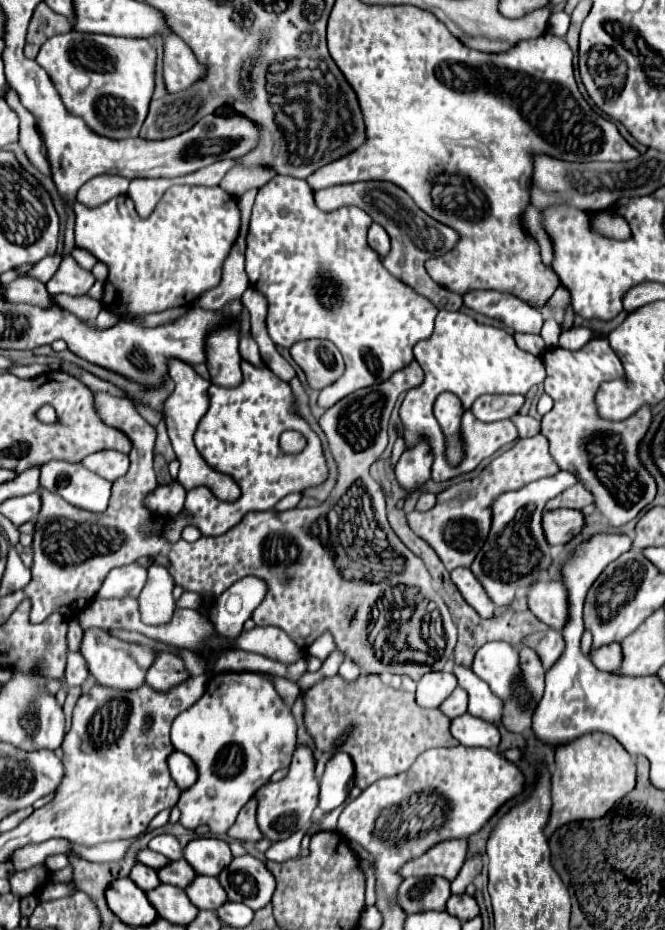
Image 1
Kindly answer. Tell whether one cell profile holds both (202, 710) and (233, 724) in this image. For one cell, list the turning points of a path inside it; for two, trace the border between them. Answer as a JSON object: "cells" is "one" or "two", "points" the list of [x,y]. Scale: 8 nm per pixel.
{"cells":"one","points":[[217,721]]}

